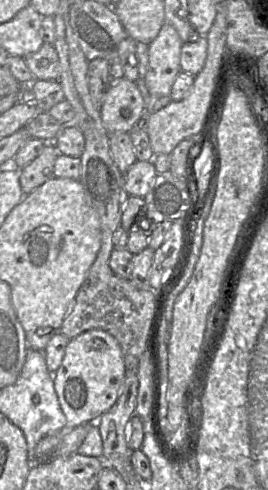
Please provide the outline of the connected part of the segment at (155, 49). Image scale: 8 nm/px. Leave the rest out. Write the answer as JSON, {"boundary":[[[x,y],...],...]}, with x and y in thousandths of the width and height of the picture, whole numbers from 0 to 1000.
{"boundary":[[[627,47],[608,49],[586,76],[556,90],[556,127],[537,165],[571,198],[634,196],[653,159],[679,145],[679,92],[664,65]]]}

